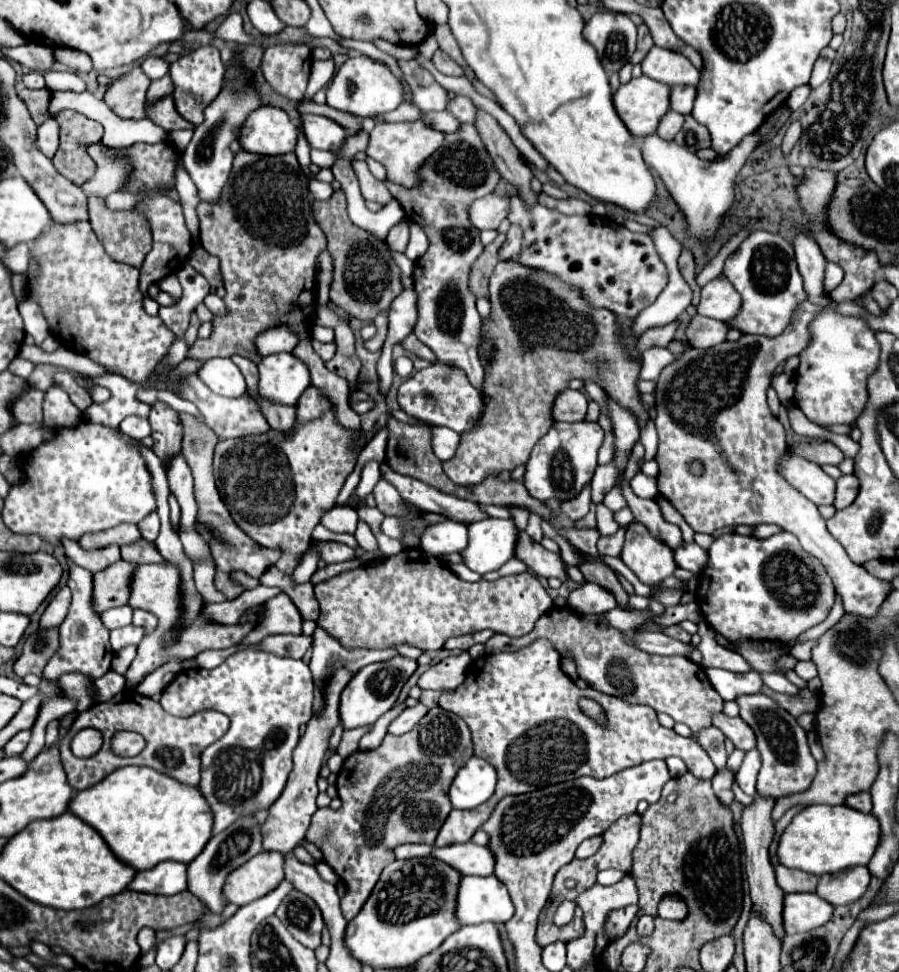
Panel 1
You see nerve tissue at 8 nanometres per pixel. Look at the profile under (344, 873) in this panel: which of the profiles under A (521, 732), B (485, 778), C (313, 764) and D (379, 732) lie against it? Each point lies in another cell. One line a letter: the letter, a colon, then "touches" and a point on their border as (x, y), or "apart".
A: touches (464, 723)
B: touches (452, 782)
C: touches (310, 823)
D: touches (375, 747)

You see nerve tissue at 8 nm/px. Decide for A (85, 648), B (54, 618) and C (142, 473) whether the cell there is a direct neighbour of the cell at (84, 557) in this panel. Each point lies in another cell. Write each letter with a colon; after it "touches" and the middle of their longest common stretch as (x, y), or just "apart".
A: touches (80, 567)
B: apart
C: touches (68, 539)

